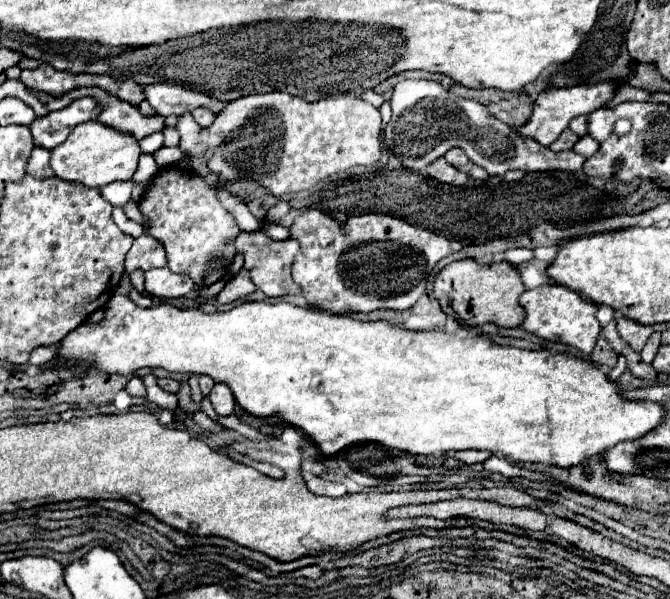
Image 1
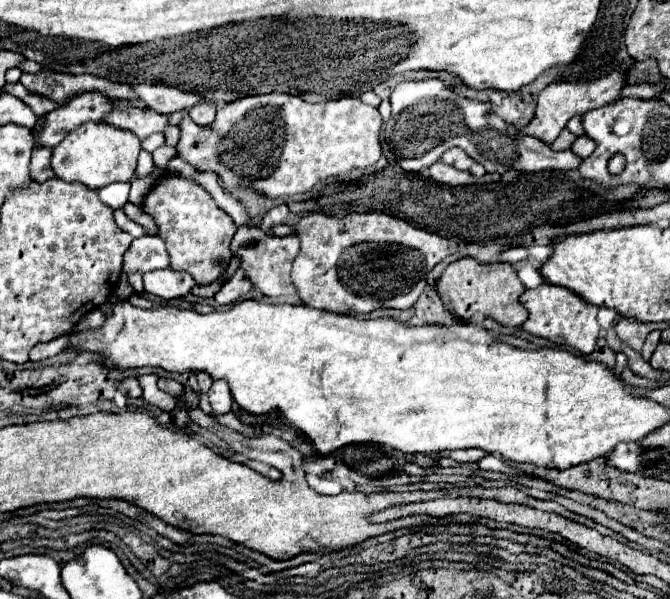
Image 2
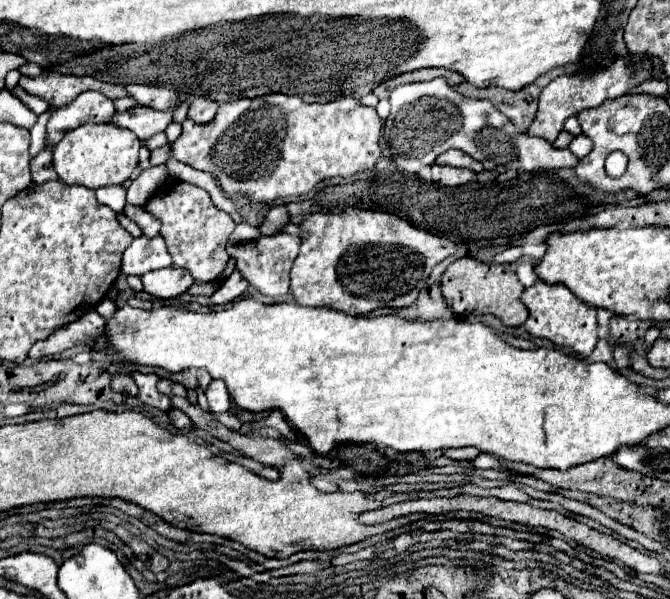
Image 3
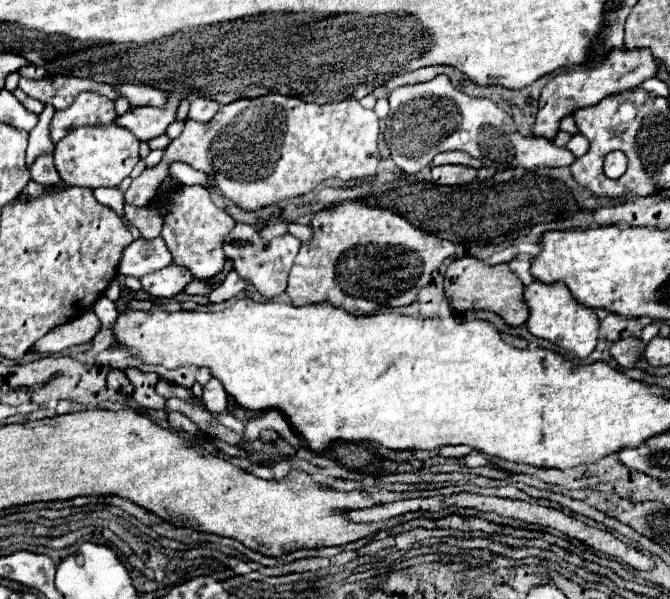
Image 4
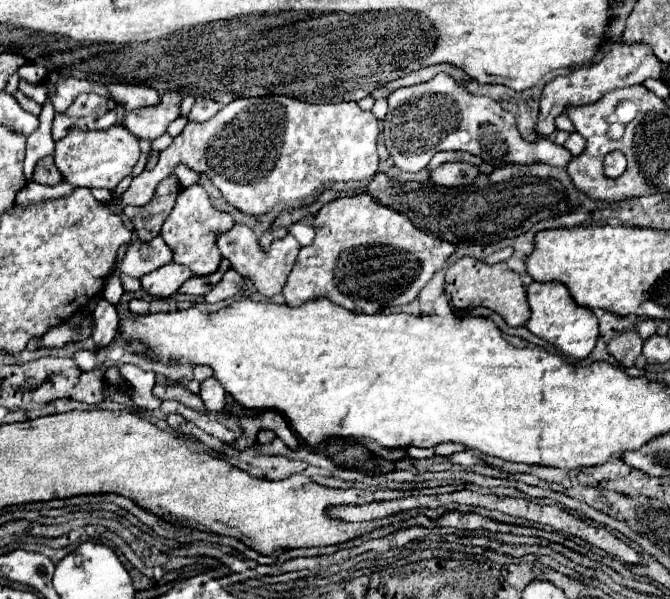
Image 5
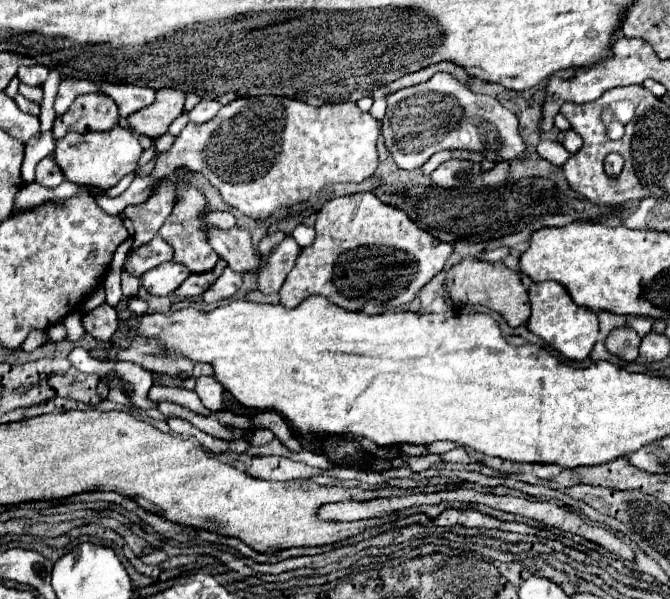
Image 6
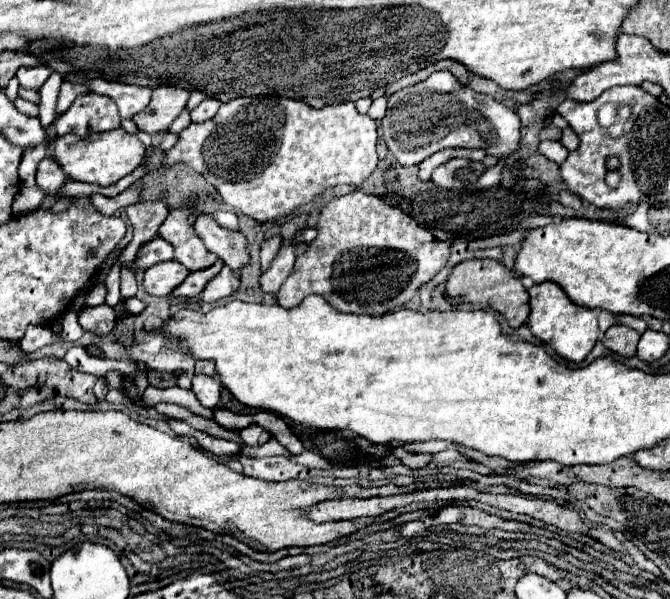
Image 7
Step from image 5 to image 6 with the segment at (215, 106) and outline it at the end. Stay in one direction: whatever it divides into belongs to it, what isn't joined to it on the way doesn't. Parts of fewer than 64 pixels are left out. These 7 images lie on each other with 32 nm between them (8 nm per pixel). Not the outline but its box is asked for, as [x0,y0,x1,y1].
[190,100,220,122]

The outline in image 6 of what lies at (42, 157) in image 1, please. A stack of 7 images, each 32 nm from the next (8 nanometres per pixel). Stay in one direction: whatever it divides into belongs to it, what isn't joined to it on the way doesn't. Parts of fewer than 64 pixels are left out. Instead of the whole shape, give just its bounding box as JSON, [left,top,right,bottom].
[36,156,64,188]

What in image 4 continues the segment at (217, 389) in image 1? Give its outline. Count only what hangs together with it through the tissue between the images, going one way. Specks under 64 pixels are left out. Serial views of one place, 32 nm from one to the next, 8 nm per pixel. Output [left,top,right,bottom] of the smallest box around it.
[204,378,228,414]

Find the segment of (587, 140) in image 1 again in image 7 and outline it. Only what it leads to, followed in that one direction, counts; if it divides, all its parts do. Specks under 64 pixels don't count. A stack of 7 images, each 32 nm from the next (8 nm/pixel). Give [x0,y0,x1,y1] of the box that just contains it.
[560,128,580,152]

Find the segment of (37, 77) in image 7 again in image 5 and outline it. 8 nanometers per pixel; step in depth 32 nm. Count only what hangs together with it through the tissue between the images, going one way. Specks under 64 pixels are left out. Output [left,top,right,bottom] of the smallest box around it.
[18,64,48,82]

